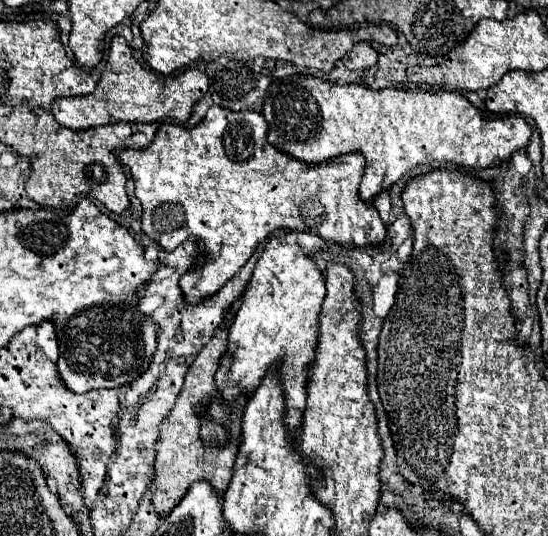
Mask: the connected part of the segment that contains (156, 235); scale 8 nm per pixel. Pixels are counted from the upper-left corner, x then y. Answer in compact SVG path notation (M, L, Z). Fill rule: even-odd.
M211 107L207 117L193 129L161 125L147 149L123 149L119 159L131 169L135 195L143 205L143 231L165 251L173 251L185 239L195 239L203 245L201 261L179 277L185 303L189 305L215 295L247 263L261 239L267 239L275 229L311 231L345 249L379 247L385 241L385 225L377 209L359 199L365 159L349 153L339 157L339 161L319 163L317 167L297 163L297 159L289 159L289 155L281 155L281 151L269 145L267 123L261 113L235 113L223 107Z

